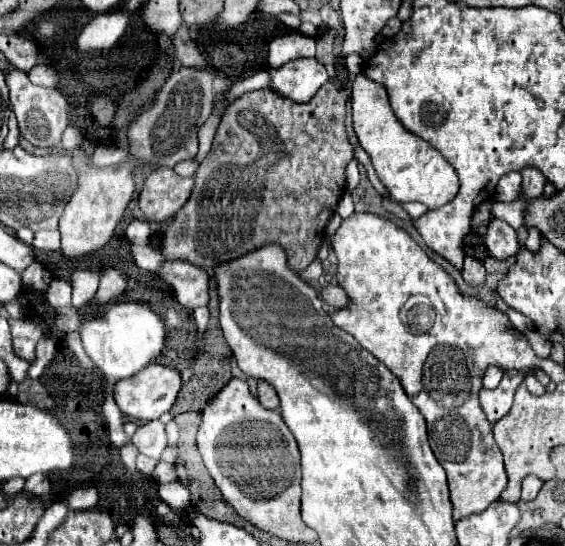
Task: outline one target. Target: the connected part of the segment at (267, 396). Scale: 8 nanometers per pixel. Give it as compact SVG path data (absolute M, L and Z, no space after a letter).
M259 382L257 384L257 400L263 408L267 410L277 410L279 408L279 400L277 400L277 394L275 390L267 384L267 382Z

